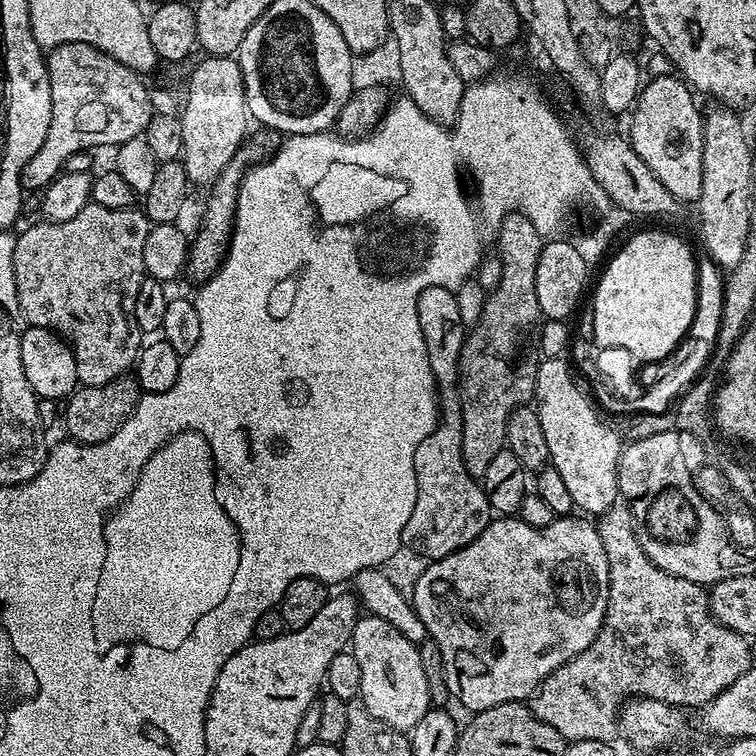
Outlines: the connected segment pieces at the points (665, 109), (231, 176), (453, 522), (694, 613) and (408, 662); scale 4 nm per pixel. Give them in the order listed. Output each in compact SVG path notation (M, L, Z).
M671 75L656 76L641 87L640 96L632 105L632 121L628 124L626 136L638 158L654 170L654 178L658 178L676 200L696 202L702 194L704 119L702 112L696 109L697 97L693 89L679 75Z
M249 139L234 154L234 158L218 174L216 181L207 189L208 201L204 204L204 213L200 216L200 229L196 232L194 239L188 244L188 260L186 265L187 275L192 275L196 282L209 280L224 261L224 255L228 253L228 243L232 241L232 230L236 223L236 203L238 202L238 190L244 177L246 169L260 161L266 156L266 151L258 141Z
M430 286L422 290L416 299L416 313L418 326L424 335L424 349L430 358L430 370L434 370L436 387L438 389L438 419L436 429L414 450L414 474L416 475L416 497L414 498L414 511L411 512L406 526L402 530L401 545L405 549L425 556L425 561L431 562L446 558L446 554L454 554L454 550L462 550L494 518L490 502L484 493L483 483L466 470L462 462L462 410L460 409L460 394L458 391L458 373L460 370L460 351L464 345L466 325L462 322L462 313L458 311L458 302L453 289L442 286Z
M612 507L611 510L599 517L598 527L602 538L602 546L606 546L606 558L610 562L610 590L608 591L608 605L606 606L606 614L604 615L602 626L598 630L598 634L591 646L586 650L582 650L582 654L570 658L570 662L558 666L558 670L554 670L554 674L546 677L533 690L532 695L526 701L528 707L532 709L532 713L542 722L546 722L546 726L554 726L554 730L558 730L558 734L565 742L573 740L615 741L615 736L618 736L620 732L620 709L624 707L629 698L666 702L681 710L689 710L688 708L699 710L703 708L706 702L710 702L715 696L722 694L722 690L726 690L726 686L734 686L734 682L738 682L738 678L742 678L742 674L746 674L746 670L753 667L754 664L754 657L750 654L749 637L722 626L712 617L705 585L686 582L686 578L678 578L674 574L666 574L666 570L654 566L654 562L650 562L650 558L646 558L646 550L642 550L642 546L638 542L636 531L632 525L632 514L627 507Z
M364 614L357 619L352 631L350 650L354 658L358 658L358 667L362 673L358 699L366 706L366 710L370 710L370 714L374 714L374 718L378 718L378 722L386 722L386 726L394 726L398 731L407 733L422 719L422 714L426 714L428 709L433 707L430 690L426 686L426 673L422 671L419 647L399 633L389 622L375 615Z

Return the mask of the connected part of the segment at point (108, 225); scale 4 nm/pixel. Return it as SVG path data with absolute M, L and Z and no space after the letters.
M89 202L83 210L75 216L69 218L67 222L39 222L40 224L32 224L24 233L16 236L16 245L14 246L14 282L18 286L18 306L20 307L20 315L33 328L48 328L51 332L58 336L64 337L68 341L74 358L76 359L76 379L83 387L93 388L94 386L102 386L106 382L110 382L114 378L125 375L135 365L136 358L140 354L142 347L142 333L138 322L134 322L134 316L130 316L130 302L132 298L116 298L120 292L120 288L138 288L142 286L146 275L142 250L145 249L145 241L150 229L150 221L139 207L123 208L122 210L106 210L106 206L98 206Z

